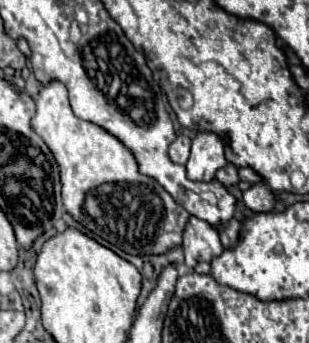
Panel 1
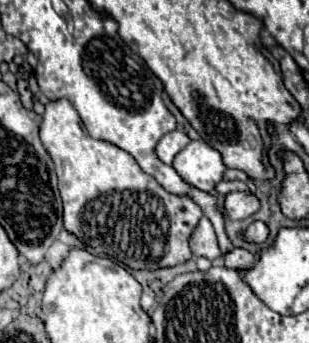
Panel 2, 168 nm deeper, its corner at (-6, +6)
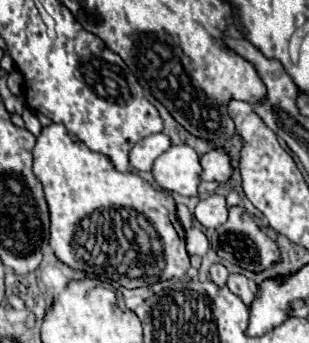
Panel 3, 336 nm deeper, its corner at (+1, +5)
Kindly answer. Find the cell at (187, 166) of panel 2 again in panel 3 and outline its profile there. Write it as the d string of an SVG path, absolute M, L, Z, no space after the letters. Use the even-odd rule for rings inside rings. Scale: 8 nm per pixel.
M176 145L176 147L170 147L168 151L164 151L152 165L152 175L154 175L154 181L158 183L158 187L162 187L164 191L170 191L170 193L178 193L178 195L198 195L196 187L200 183L200 159L196 155L196 151L188 145Z

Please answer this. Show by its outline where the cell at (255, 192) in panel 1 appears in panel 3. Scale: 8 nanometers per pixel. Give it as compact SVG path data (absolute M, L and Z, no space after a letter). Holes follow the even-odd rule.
M208 195L204 199L198 201L194 213L196 221L206 227L206 229L216 229L220 227L226 219L228 219L228 207L226 207L226 199L222 195Z

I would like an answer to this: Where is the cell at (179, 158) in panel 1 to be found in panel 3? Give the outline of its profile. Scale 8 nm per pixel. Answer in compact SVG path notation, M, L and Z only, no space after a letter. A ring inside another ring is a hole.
M154 133L144 137L142 141L138 141L132 149L130 149L130 165L136 171L150 171L152 163L158 155L162 155L166 149L170 147L170 139L164 133Z

